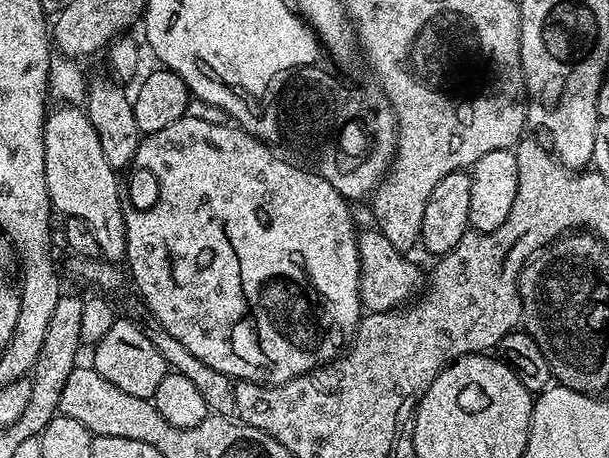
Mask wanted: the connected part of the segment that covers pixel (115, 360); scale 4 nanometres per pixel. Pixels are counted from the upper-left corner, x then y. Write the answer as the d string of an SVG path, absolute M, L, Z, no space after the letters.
M126 317L116 318L113 329L101 337L99 343L94 344L95 360L93 366L105 381L113 381L117 389L125 389L125 393L133 393L133 397L154 400L157 393L157 385L161 385L161 377L169 373L169 368L165 357L149 341L147 332L143 330L138 322L132 321Z

